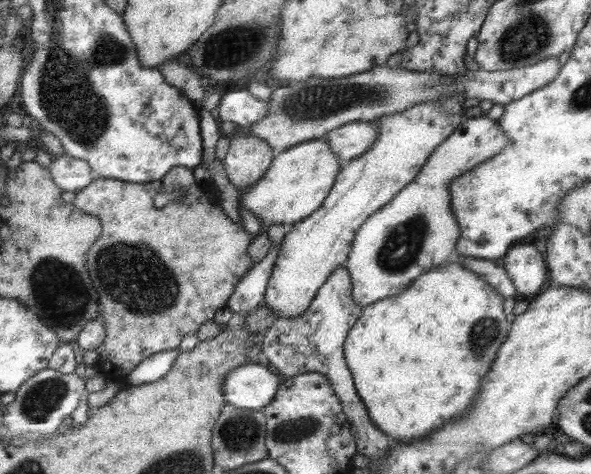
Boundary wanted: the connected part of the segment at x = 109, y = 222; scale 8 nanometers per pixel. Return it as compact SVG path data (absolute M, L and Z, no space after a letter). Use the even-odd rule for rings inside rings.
M179 166L172 167L157 182L126 183L95 176L73 198L73 207L85 215L96 216L103 227L100 237L89 249L88 275L99 296L99 315L105 329L103 351L96 367L106 382L119 382L119 377L131 373L131 369L145 357L177 348L185 335L195 334L203 323L212 321L215 311L205 309L223 307L235 284L254 265L247 254L253 236L241 224L229 219L223 208L213 205L211 209L211 205L201 199L201 191L195 185L189 185L185 191L185 175L193 181L191 170ZM171 190L181 190L181 199L169 201L165 207L155 207L156 195Z

